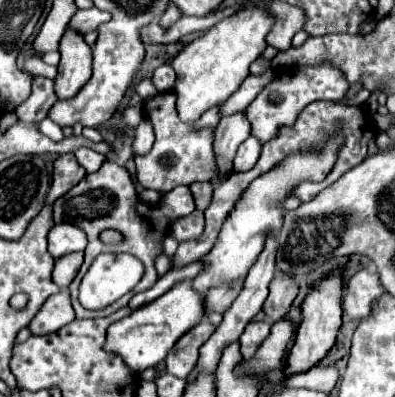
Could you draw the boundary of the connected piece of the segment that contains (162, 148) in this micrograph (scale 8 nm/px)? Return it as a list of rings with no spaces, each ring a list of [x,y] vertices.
[[[160,93],[146,101],[146,117],[154,125],[156,141],[150,153],[136,155],[136,169],[138,181],[146,189],[156,189],[162,193],[172,191],[176,185],[190,185],[194,181],[210,181],[218,175],[216,157],[212,151],[214,133],[210,129],[194,131],[192,125],[182,123],[176,113],[176,97],[172,93]]]

